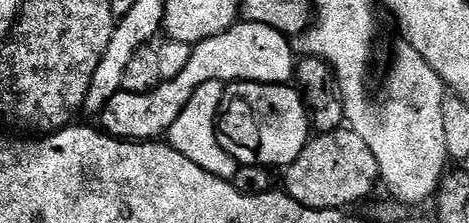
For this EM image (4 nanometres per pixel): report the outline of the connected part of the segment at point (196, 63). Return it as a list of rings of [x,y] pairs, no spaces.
[[[236,22],[228,30],[193,45],[192,58],[188,58],[184,70],[180,70],[176,78],[163,80],[147,92],[120,91],[112,94],[100,113],[101,131],[115,136],[117,140],[157,141],[169,133],[172,122],[176,122],[188,98],[192,98],[204,82],[219,80],[223,86],[240,80],[257,84],[290,84],[294,79],[294,52],[296,48],[291,37],[280,34],[280,30],[272,30],[272,26]]]

